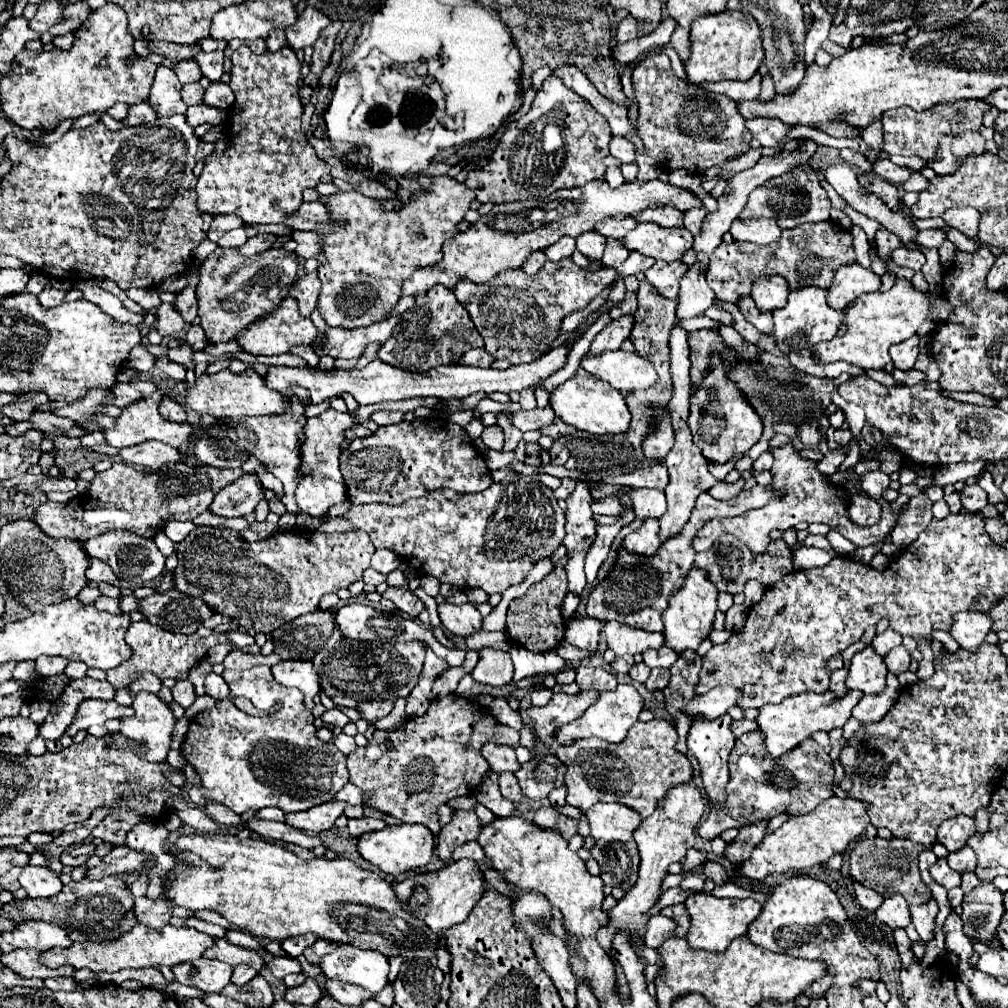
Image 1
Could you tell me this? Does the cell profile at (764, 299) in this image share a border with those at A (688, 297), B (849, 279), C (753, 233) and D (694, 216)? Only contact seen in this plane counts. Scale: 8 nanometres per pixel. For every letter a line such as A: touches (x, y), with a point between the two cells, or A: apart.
A: apart
B: apart
C: apart
D: apart

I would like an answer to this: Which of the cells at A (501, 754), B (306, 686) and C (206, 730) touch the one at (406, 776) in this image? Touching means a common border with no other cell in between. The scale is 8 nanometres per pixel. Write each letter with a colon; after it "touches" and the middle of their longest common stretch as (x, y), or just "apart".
A: touches (494, 742)
B: apart
C: touches (347, 769)

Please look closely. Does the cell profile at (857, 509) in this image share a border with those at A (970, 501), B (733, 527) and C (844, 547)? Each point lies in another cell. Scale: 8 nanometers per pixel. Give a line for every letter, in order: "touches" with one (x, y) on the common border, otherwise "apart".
A: apart
B: touches (857, 523)
C: apart

